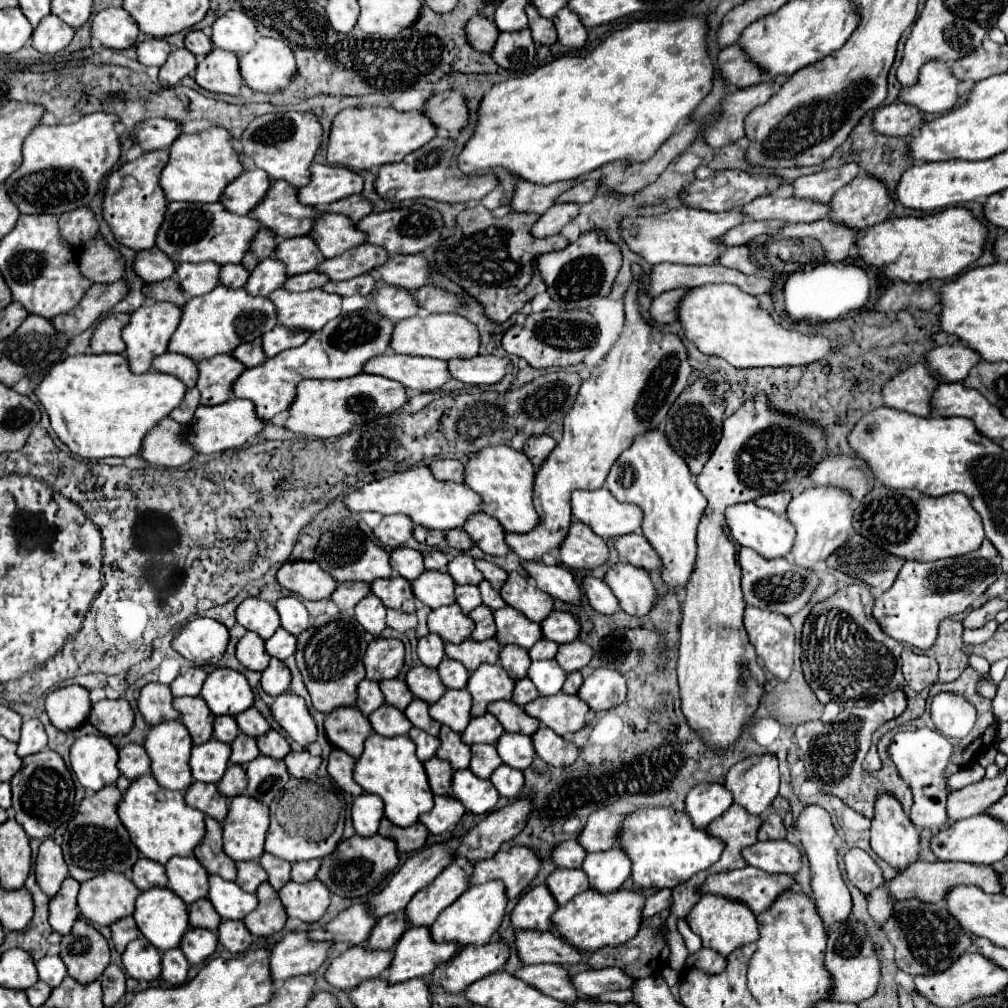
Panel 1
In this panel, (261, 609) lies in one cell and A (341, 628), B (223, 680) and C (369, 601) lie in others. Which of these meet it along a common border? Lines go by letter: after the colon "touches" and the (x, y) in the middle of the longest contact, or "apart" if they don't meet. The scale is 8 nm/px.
A: apart
B: apart
C: apart

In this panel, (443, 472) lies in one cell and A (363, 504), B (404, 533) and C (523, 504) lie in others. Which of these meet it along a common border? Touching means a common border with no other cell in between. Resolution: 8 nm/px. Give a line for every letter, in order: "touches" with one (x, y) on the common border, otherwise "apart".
A: touches (439, 479)
B: apart
C: touches (463, 472)

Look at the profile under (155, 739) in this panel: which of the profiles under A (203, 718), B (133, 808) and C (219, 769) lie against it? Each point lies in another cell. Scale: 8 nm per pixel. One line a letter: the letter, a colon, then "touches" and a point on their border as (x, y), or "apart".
A: touches (188, 730)
B: touches (164, 787)
C: touches (189, 763)

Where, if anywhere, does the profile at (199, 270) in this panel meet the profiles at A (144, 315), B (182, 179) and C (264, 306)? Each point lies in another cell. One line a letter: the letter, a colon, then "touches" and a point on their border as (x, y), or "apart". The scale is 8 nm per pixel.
A: apart
B: apart
C: touches (205, 293)

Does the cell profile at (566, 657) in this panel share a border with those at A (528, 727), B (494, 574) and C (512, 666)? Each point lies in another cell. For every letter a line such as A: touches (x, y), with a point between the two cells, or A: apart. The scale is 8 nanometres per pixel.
A: apart
B: apart
C: apart

